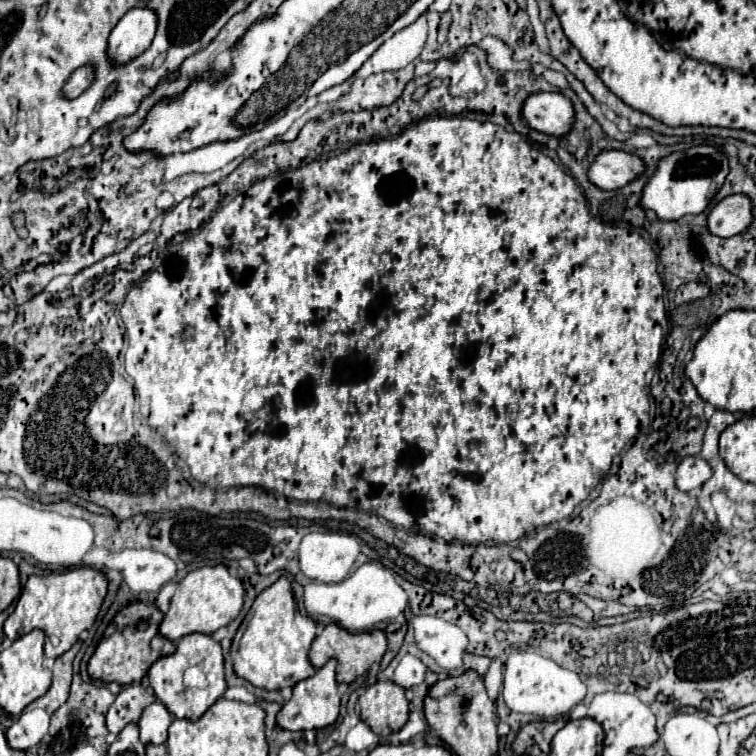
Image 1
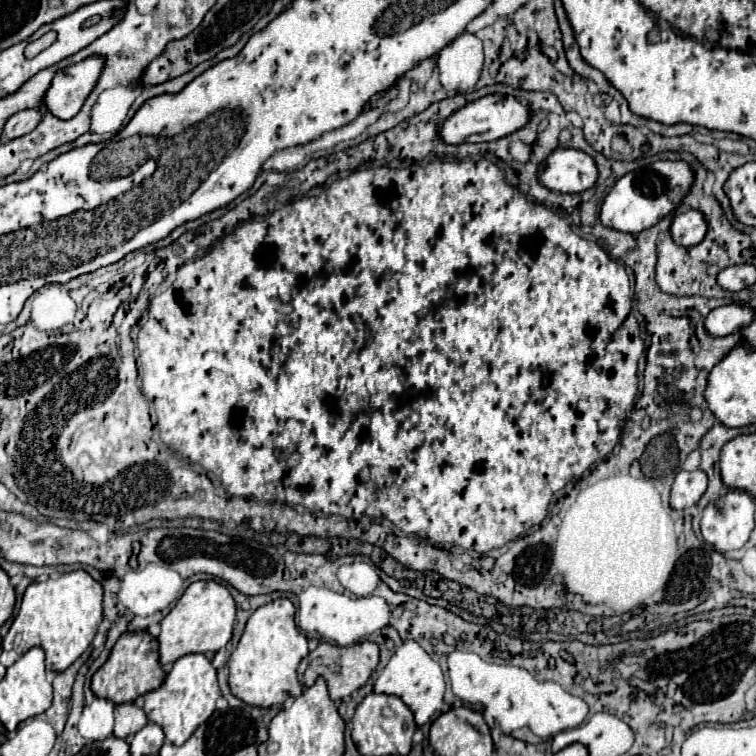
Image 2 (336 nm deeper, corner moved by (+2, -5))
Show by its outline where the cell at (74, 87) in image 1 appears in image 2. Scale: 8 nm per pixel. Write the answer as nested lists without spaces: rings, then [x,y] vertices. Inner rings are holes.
[[[32,108],[32,110],[22,110],[22,112],[16,112],[14,116],[10,116],[10,118],[6,120],[2,132],[4,132],[4,136],[6,136],[8,140],[14,140],[14,138],[20,138],[20,136],[32,132],[32,130],[38,126],[40,120],[42,120],[42,114],[40,114],[36,108]]]

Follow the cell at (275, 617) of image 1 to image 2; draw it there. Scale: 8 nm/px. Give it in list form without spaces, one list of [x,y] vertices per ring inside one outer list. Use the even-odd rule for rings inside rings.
[[[288,598],[272,600],[260,606],[246,622],[244,634],[228,660],[230,690],[248,706],[270,708],[284,704],[288,696],[300,696],[302,686],[296,678],[300,660],[308,654],[308,640],[294,624],[294,604]]]

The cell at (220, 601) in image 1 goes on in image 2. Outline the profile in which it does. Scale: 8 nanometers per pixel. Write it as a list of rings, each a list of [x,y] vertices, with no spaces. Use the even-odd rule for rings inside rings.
[[[208,580],[190,584],[170,614],[160,622],[160,664],[172,664],[186,654],[208,654],[224,648],[232,636],[232,626],[236,618],[236,604],[226,590],[226,586]]]

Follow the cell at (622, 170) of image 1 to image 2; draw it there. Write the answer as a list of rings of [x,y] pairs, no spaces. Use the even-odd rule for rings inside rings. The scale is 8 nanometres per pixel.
[[[556,148],[540,166],[538,182],[560,194],[576,194],[594,186],[598,170],[594,160],[576,148]]]

